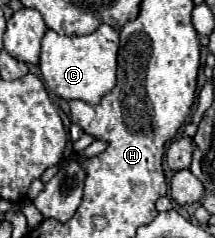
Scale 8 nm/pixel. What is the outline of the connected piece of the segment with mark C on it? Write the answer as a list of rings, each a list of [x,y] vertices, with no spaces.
[[[101,24],[87,36],[63,36],[47,30],[41,46],[39,68],[45,84],[63,100],[83,100],[87,104],[99,104],[101,98],[115,86],[119,32],[109,24]]]

